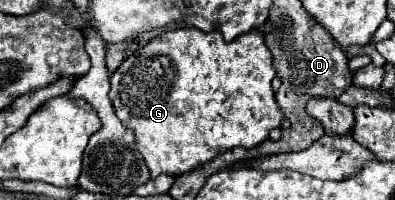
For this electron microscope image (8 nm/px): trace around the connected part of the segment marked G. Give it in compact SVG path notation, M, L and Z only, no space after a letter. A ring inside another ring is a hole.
M182 27L158 35L128 55L110 77L110 99L118 119L134 131L136 147L150 169L150 177L156 179L160 173L182 175L192 171L232 147L250 149L266 141L270 131L282 123L282 113L270 87L274 75L272 55L260 31L252 29L226 43L218 31L204 33L194 27Z

